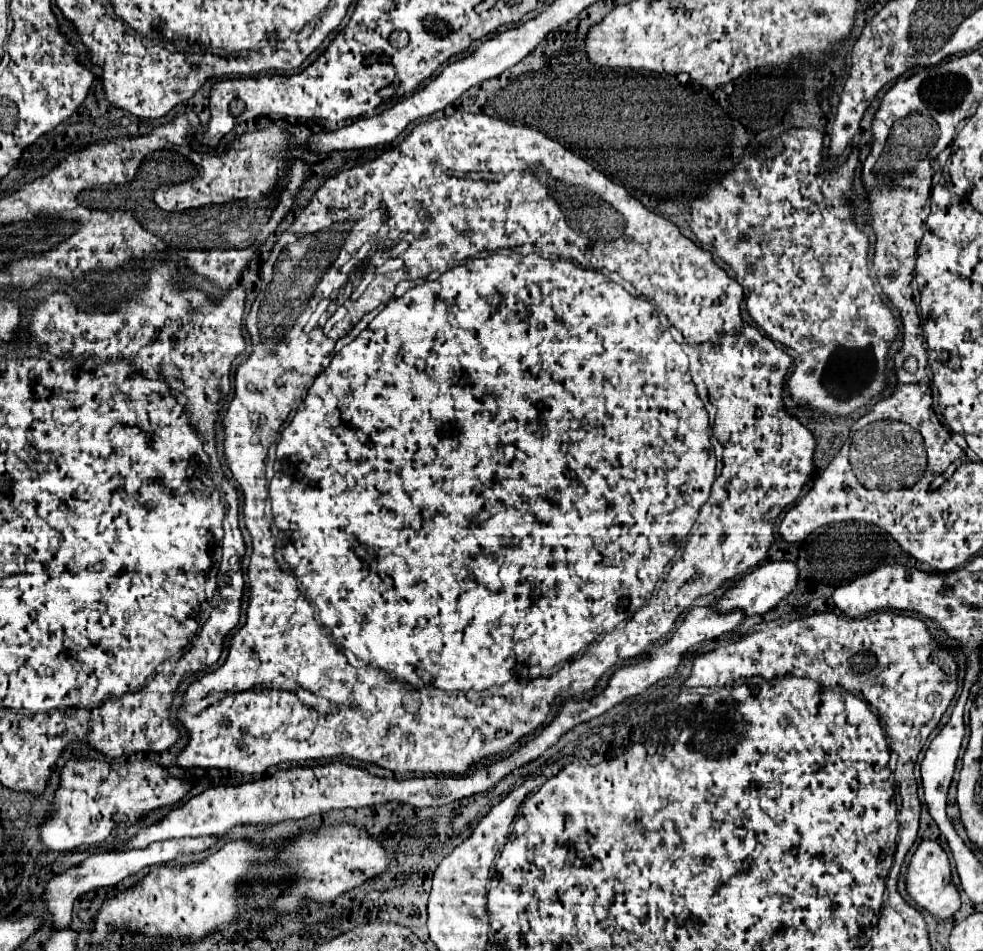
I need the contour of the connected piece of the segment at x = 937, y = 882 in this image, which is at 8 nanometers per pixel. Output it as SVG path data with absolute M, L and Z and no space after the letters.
M923 839L921 845L917 847L917 851L913 853L909 869L907 869L907 893L915 899L915 903L919 907L923 907L925 911L929 911L931 915L935 915L939 919L949 919L959 911L961 899L959 899L959 891L951 879L951 865L949 865L947 853L943 851L943 847L937 841Z

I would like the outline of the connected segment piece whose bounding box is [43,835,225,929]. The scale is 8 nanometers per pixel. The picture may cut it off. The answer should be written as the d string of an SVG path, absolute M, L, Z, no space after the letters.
M203 835L203 837L181 837L181 839L167 839L167 841L155 841L151 845L147 845L145 849L129 849L129 851L111 851L111 853L97 853L91 855L89 859L85 859L83 863L71 867L69 871L53 877L47 885L47 893L43 895L43 905L45 909L51 909L53 915L53 925L57 929L69 927L71 921L71 911L73 911L73 901L91 891L91 889L99 889L99 887L115 887L117 883L121 883L125 877L139 873L145 867L151 865L165 865L175 861L181 855L191 855L191 853L203 853L211 847L217 845L217 841L225 839L225 835Z

